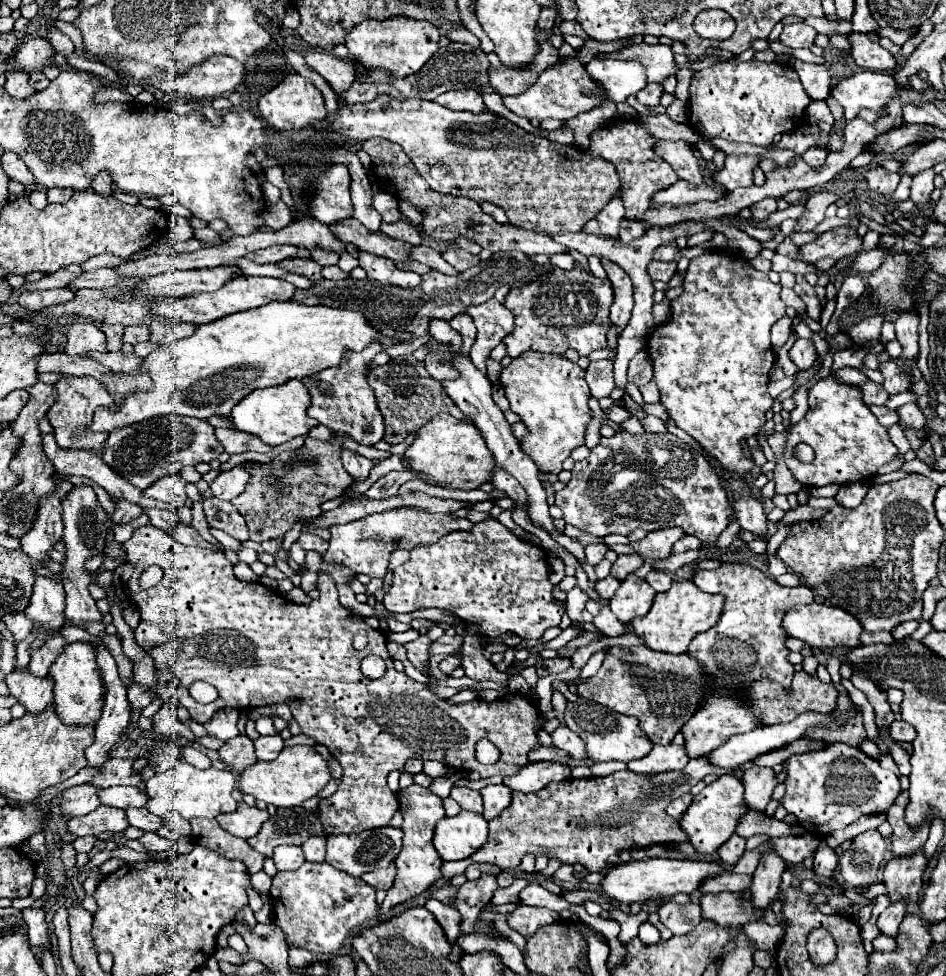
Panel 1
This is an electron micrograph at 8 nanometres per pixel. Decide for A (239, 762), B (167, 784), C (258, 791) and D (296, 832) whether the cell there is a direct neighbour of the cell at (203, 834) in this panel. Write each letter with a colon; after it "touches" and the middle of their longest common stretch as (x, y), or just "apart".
A: apart
B: touches (202, 818)
C: apart
D: touches (255, 849)

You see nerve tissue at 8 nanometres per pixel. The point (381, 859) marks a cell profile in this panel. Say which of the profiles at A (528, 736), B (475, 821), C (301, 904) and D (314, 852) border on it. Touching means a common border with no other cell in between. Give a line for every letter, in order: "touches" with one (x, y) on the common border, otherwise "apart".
A: touches (358, 831)
B: apart
C: touches (341, 869)
D: touches (325, 848)

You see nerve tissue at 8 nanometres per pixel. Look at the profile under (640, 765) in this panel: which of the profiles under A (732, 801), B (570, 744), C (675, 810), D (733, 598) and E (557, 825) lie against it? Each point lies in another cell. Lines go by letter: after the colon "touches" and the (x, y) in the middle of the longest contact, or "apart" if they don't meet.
A: apart
B: apart
C: apart
D: touches (685, 752)
E: touches (658, 773)

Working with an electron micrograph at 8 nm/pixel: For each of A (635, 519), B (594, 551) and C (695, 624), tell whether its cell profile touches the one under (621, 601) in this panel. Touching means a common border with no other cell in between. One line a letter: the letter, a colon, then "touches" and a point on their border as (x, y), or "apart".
A: apart
B: apart
C: touches (646, 613)

